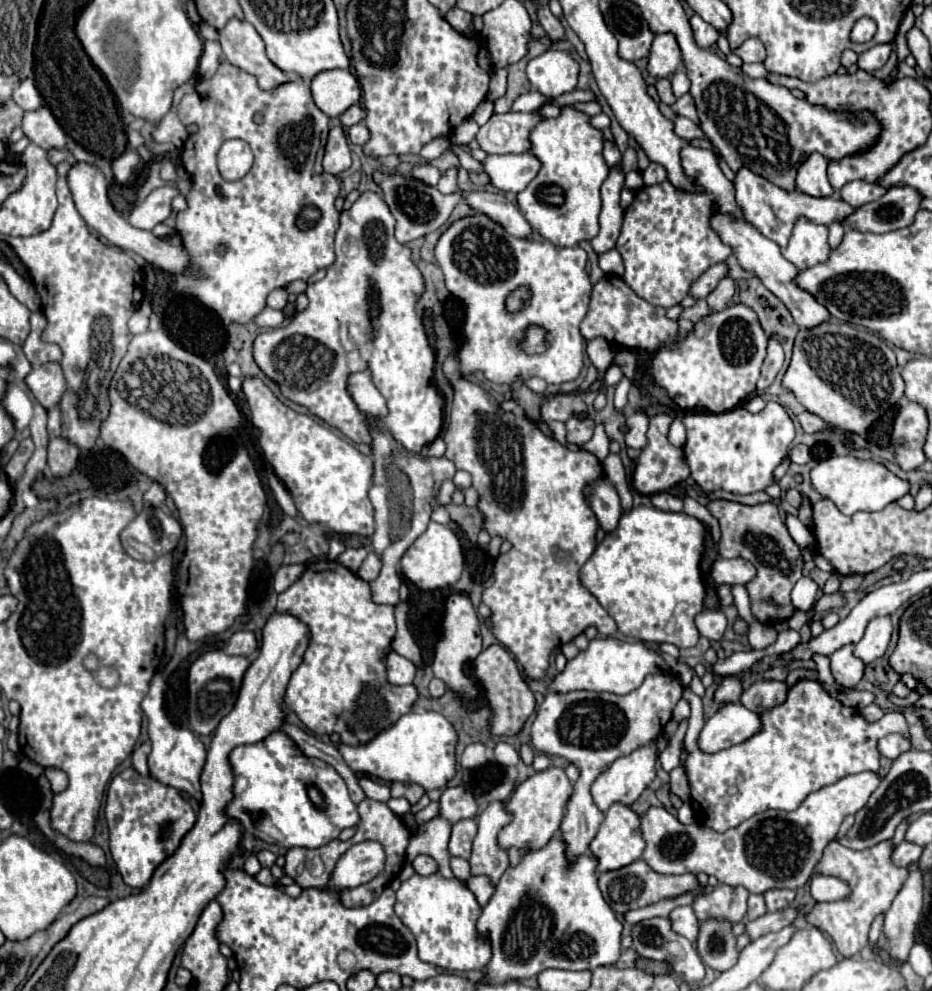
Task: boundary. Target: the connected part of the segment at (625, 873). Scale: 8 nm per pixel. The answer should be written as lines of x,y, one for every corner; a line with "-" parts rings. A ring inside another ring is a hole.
637,860
625,868
619,870
611,870
611,872
601,872
599,874
599,890
603,894
603,898
607,900
607,904
617,912
617,914
625,914
629,910
637,910
649,904
655,904
663,898
673,898
685,892
695,890
697,894
701,894
701,890
697,888
697,878
693,874
679,874
679,876
667,876
667,874
657,874
655,870
651,870
647,866
645,860

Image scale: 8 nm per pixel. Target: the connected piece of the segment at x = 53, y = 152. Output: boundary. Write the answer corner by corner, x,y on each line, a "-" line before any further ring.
49,148
47,156
49,156
49,162
53,162
53,164
59,164
59,162
73,164
75,162
75,158
67,150
59,150
59,148

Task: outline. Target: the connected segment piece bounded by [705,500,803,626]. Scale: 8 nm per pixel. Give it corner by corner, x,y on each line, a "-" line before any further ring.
711,500
705,506
717,520
721,528
721,540
717,542
717,552
721,558
745,558
757,568
757,576
745,584
751,602
751,614
761,624
777,624
793,616
791,590
803,572
801,548
793,542
787,532
785,522
779,516
777,504
745,506
727,500

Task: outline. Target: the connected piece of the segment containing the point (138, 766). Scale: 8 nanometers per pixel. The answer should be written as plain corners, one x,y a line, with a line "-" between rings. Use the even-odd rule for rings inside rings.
145,742
145,744
141,744
141,748
137,748
137,750
133,752
133,768
135,768
139,774
143,774
143,776
149,774
149,768
147,768
149,748
151,748
151,746

